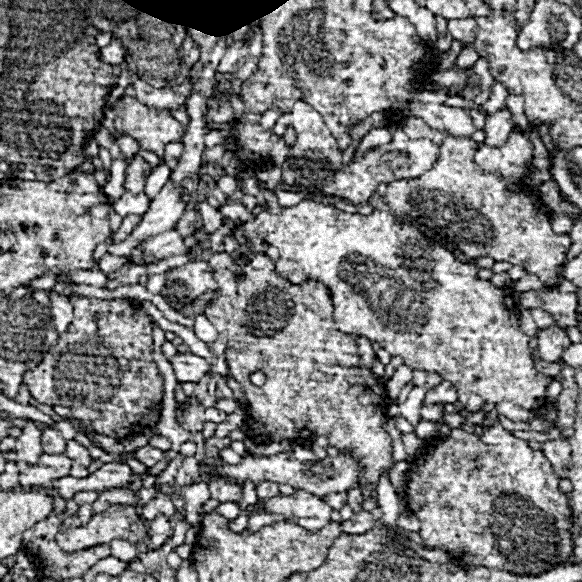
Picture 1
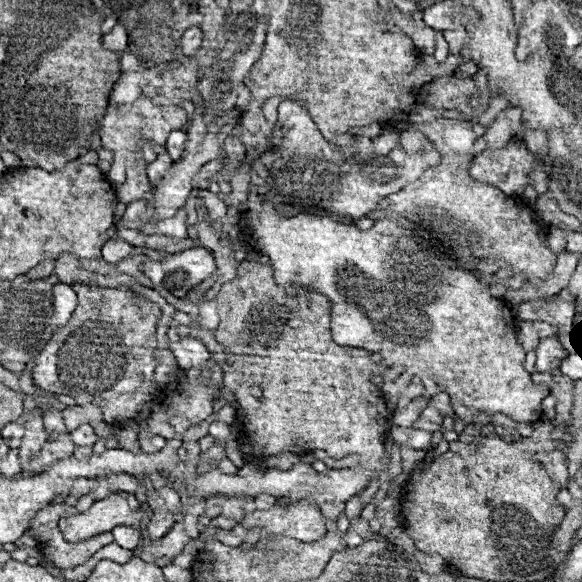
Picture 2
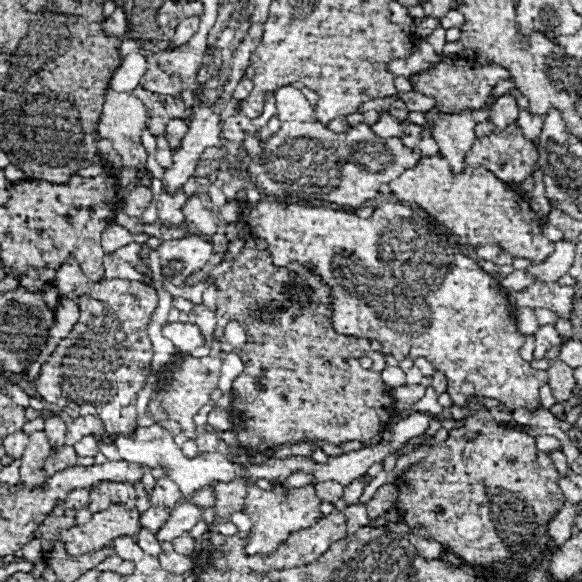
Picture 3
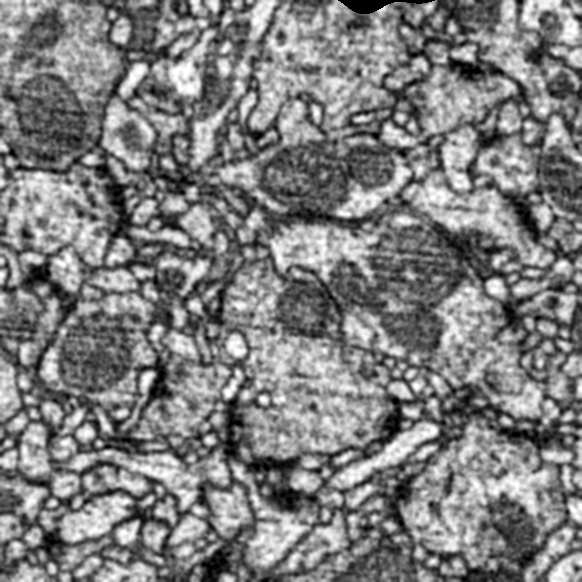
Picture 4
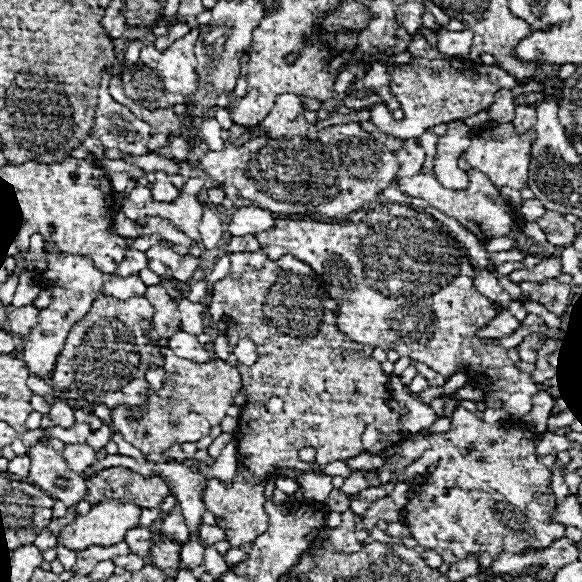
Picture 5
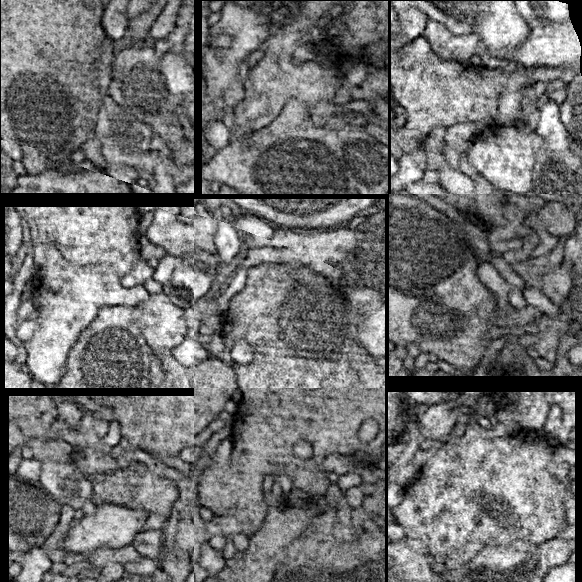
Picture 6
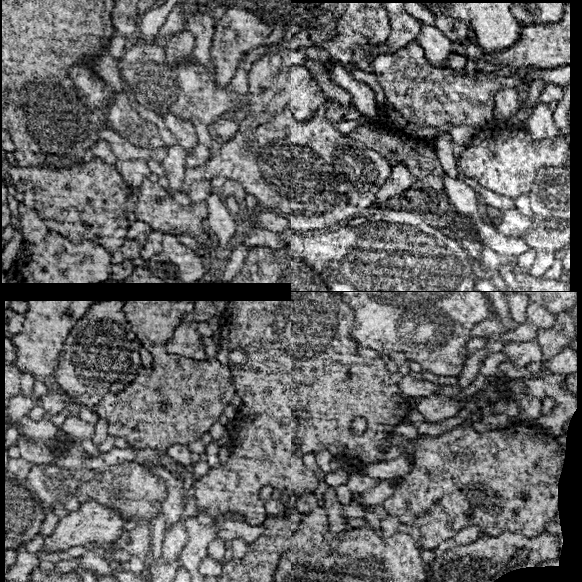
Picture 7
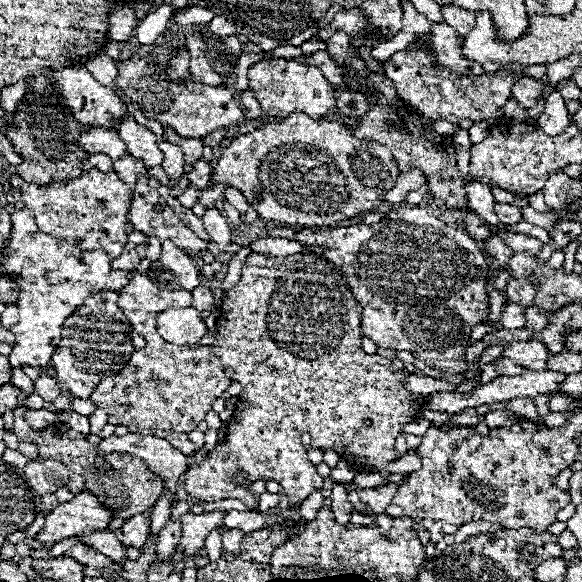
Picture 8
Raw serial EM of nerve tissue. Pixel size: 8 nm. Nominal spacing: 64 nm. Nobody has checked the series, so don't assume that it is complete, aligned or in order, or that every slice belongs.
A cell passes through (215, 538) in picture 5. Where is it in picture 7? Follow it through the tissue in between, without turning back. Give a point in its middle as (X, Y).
(228, 530)

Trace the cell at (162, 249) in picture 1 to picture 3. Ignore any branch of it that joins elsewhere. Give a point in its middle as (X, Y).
(169, 207)

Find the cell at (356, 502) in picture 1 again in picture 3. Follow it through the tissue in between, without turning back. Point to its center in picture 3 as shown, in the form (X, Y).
(352, 495)

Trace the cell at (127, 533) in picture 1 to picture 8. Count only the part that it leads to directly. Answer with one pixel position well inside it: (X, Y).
(85, 513)

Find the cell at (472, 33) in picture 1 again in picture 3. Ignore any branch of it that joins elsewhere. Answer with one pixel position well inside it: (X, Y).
(455, 19)

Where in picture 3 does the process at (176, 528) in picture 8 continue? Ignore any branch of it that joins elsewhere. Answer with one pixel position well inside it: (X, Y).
(166, 492)

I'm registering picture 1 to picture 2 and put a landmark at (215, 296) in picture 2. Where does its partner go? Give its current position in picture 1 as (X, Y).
(212, 308)

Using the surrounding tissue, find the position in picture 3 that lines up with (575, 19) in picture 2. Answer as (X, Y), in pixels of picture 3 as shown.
(573, 7)

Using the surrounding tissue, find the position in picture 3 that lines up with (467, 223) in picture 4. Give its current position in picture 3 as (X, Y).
(465, 211)

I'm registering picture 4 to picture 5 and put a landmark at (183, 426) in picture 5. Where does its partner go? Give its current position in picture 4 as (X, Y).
(173, 419)

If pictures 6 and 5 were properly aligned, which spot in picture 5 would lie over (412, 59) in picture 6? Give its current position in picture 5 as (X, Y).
(409, 54)

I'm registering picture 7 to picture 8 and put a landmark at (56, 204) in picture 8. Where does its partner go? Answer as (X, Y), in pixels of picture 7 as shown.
(57, 196)

